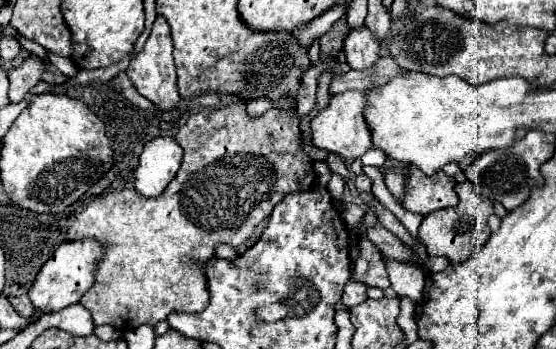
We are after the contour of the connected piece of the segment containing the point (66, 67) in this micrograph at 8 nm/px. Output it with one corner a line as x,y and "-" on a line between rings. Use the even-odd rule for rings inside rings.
47,50
48,60
51,64
55,65
64,75
71,78
74,77
79,68
74,64
74,61
70,58
62,57
51,50

